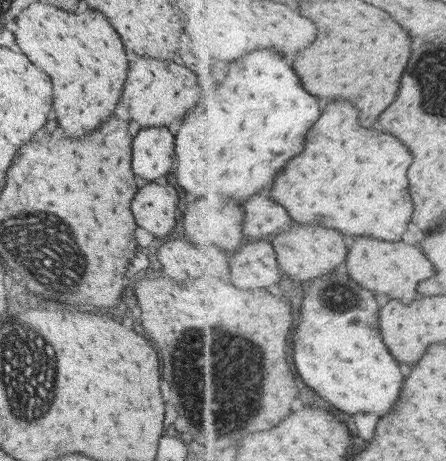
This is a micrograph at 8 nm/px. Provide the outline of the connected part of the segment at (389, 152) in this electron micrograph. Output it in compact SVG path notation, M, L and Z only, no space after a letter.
M334 102L326 108L320 126L308 136L308 150L292 160L292 166L280 178L274 200L285 206L300 224L322 224L354 236L376 236L380 240L400 242L414 216L414 198L410 194L408 172L414 164L412 150L396 136L370 132L360 124L360 110L352 102Z

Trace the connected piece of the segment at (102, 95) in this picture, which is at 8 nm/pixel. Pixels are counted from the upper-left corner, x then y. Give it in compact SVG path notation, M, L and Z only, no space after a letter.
M36 2L20 14L14 36L30 62L50 76L54 84L54 114L66 136L86 136L114 114L128 76L128 56L120 36L100 12L68 14L50 4Z

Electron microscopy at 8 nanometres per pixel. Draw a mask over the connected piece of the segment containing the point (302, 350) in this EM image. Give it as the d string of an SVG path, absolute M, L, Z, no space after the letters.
M331 272L315 281L305 283L306 298L302 304L300 330L296 330L296 364L300 366L302 378L318 390L328 402L344 412L360 414L374 412L386 416L394 410L402 396L406 374L400 362L384 342L380 324L380 304L376 293L364 288L359 282L342 272Z

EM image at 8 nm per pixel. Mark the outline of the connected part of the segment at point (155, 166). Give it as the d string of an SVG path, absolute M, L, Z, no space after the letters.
M148 128L138 132L132 144L132 170L152 182L166 176L176 164L174 136L168 128Z

